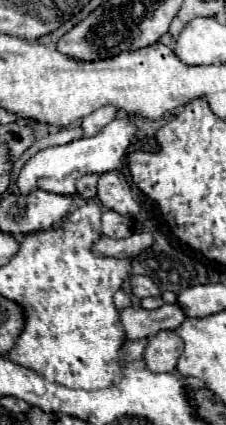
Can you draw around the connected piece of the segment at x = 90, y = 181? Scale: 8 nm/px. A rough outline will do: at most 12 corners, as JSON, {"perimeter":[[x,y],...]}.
{"perimeter":[[85,174],[77,180],[81,198],[97,196],[99,174]]}

